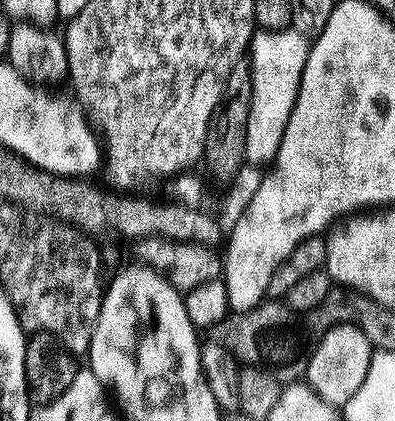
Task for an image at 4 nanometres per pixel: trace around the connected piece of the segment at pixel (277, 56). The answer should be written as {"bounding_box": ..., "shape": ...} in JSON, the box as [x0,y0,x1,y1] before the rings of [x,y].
{"bounding_box":[244,31,310,165],"shape":[[[257,31],[250,45],[253,96],[249,108],[249,124],[244,143],[244,158],[250,165],[264,164],[275,160],[276,152],[284,137],[296,96],[300,92],[300,79],[308,61],[310,40],[303,32]]]}

